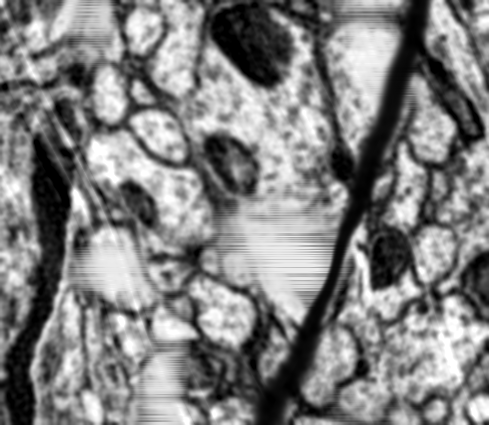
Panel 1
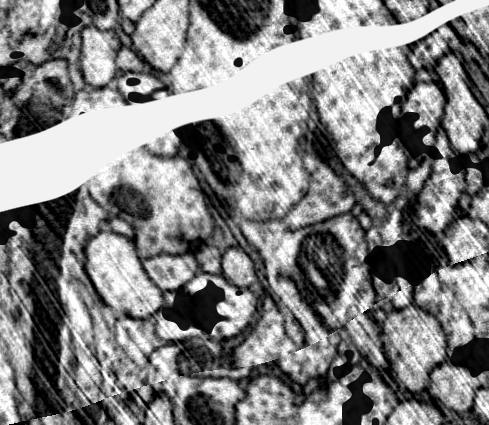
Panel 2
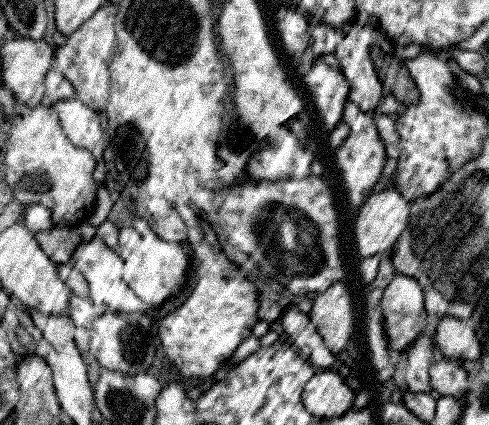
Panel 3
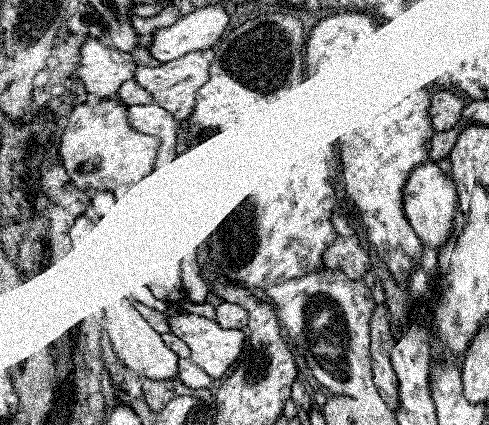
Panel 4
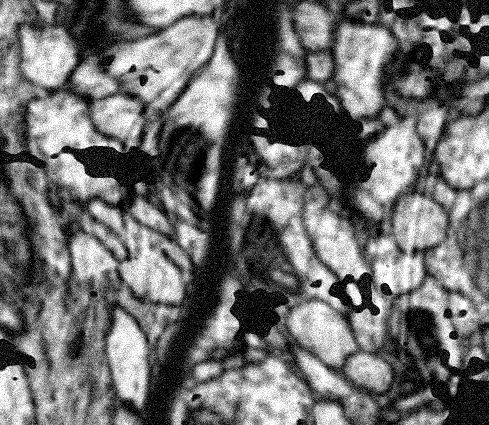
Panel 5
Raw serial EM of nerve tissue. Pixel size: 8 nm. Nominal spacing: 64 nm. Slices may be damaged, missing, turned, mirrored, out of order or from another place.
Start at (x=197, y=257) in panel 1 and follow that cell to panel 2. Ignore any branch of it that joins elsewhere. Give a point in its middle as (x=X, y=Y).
(x=208, y=259)

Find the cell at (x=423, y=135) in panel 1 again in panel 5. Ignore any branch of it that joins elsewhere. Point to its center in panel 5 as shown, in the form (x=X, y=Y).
(x=364, y=51)

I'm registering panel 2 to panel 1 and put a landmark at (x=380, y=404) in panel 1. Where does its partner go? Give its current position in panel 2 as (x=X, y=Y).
(x=473, y=392)

